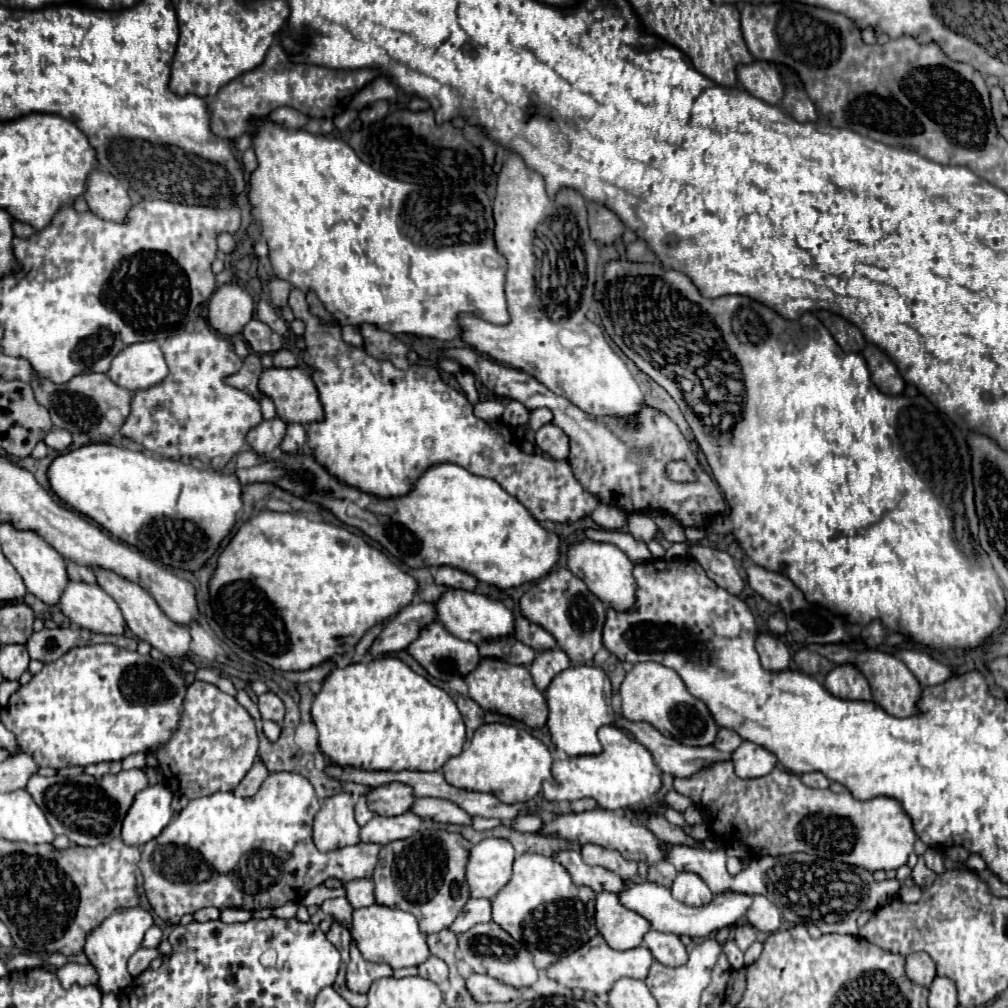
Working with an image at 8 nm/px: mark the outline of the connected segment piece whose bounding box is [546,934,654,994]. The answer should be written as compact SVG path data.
M598 934L592 940L588 940L588 944L580 946L576 952L564 956L564 960L558 960L556 964L550 964L546 968L546 976L556 980L558 984L570 988L570 990L580 988L584 992L602 994L602 992L608 992L612 988L612 984L622 976L636 978L636 980L646 980L652 960L654 960L652 952L646 946L638 946L638 948L632 948L632 950L618 952L618 950L612 950L606 944L606 940Z

